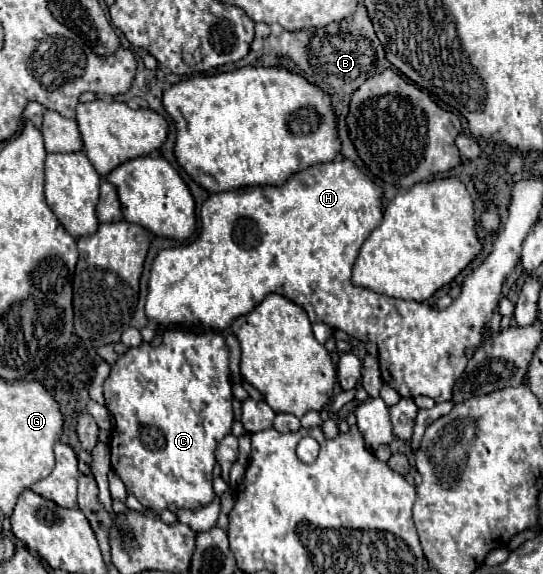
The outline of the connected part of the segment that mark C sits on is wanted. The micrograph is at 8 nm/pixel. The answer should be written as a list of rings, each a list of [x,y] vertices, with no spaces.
[[[169,328],[163,333],[163,343],[159,347],[153,347],[151,343],[143,341],[139,347],[131,347],[117,363],[113,363],[111,373],[105,381],[105,405],[113,415],[115,427],[109,441],[111,449],[111,467],[113,471],[123,479],[127,491],[131,491],[143,507],[149,507],[151,511],[159,513],[163,509],[175,511],[175,509],[191,509],[197,511],[205,505],[209,505],[215,499],[213,491],[213,465],[215,465],[215,447],[217,443],[231,433],[231,425],[234,422],[233,409],[231,409],[231,381],[229,381],[229,349],[225,345],[225,337],[219,331],[203,329],[203,331],[183,331],[183,329]]]

